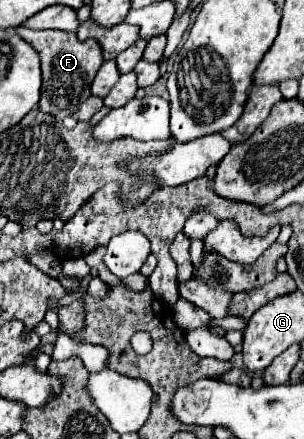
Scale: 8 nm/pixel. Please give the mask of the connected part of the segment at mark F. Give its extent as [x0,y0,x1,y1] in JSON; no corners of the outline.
[16,26,102,120]

